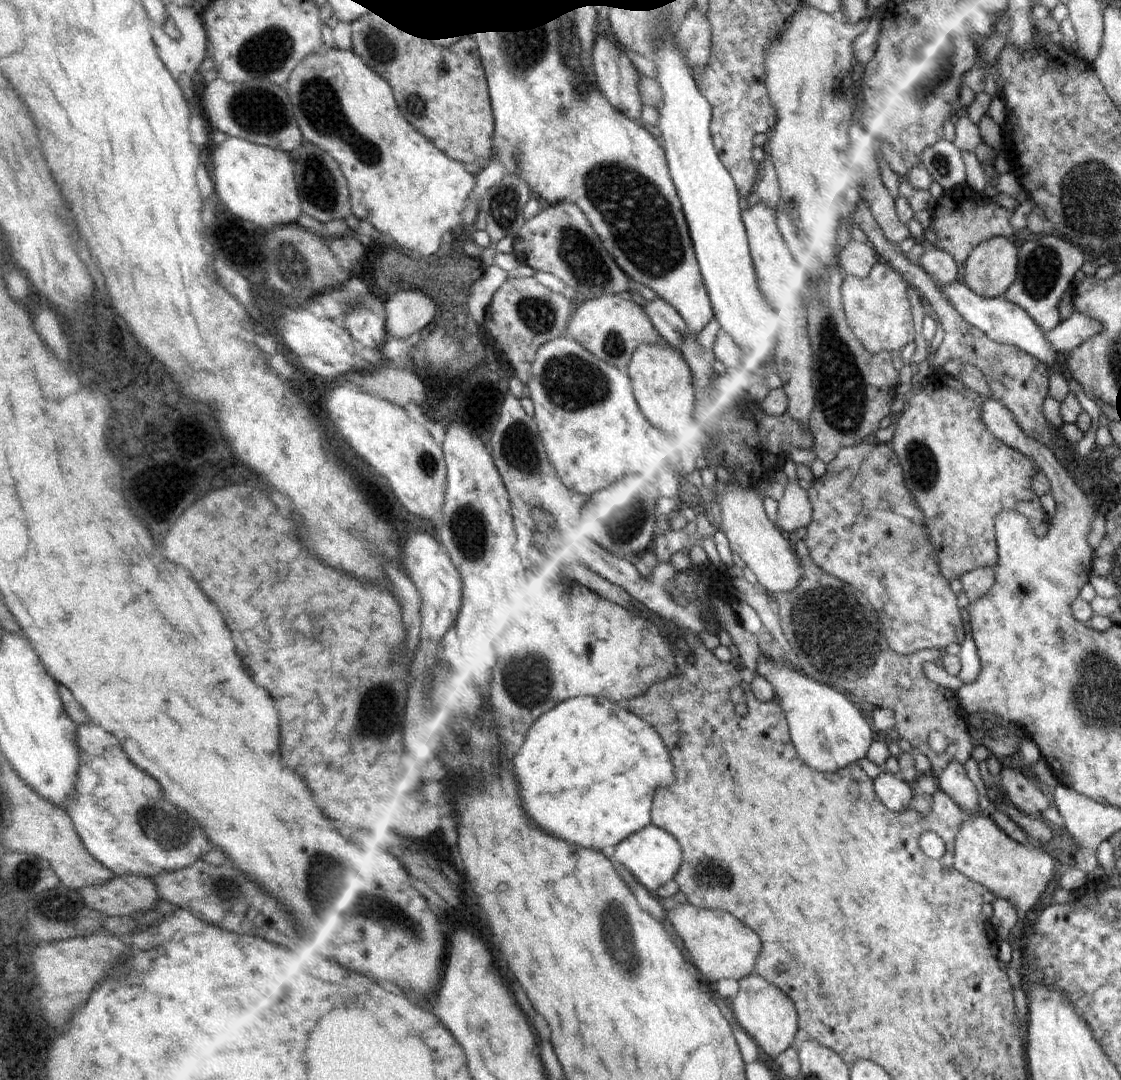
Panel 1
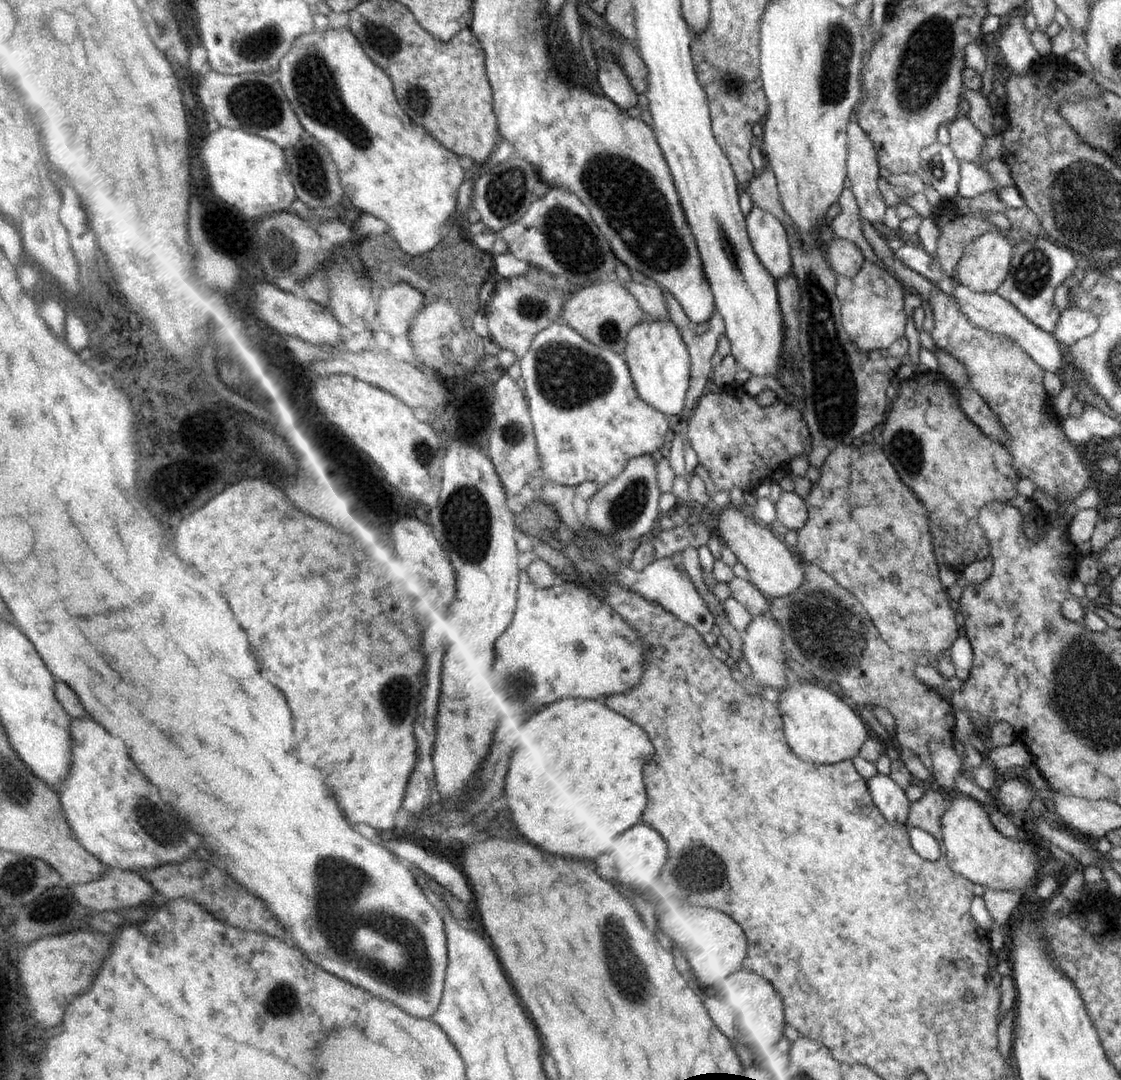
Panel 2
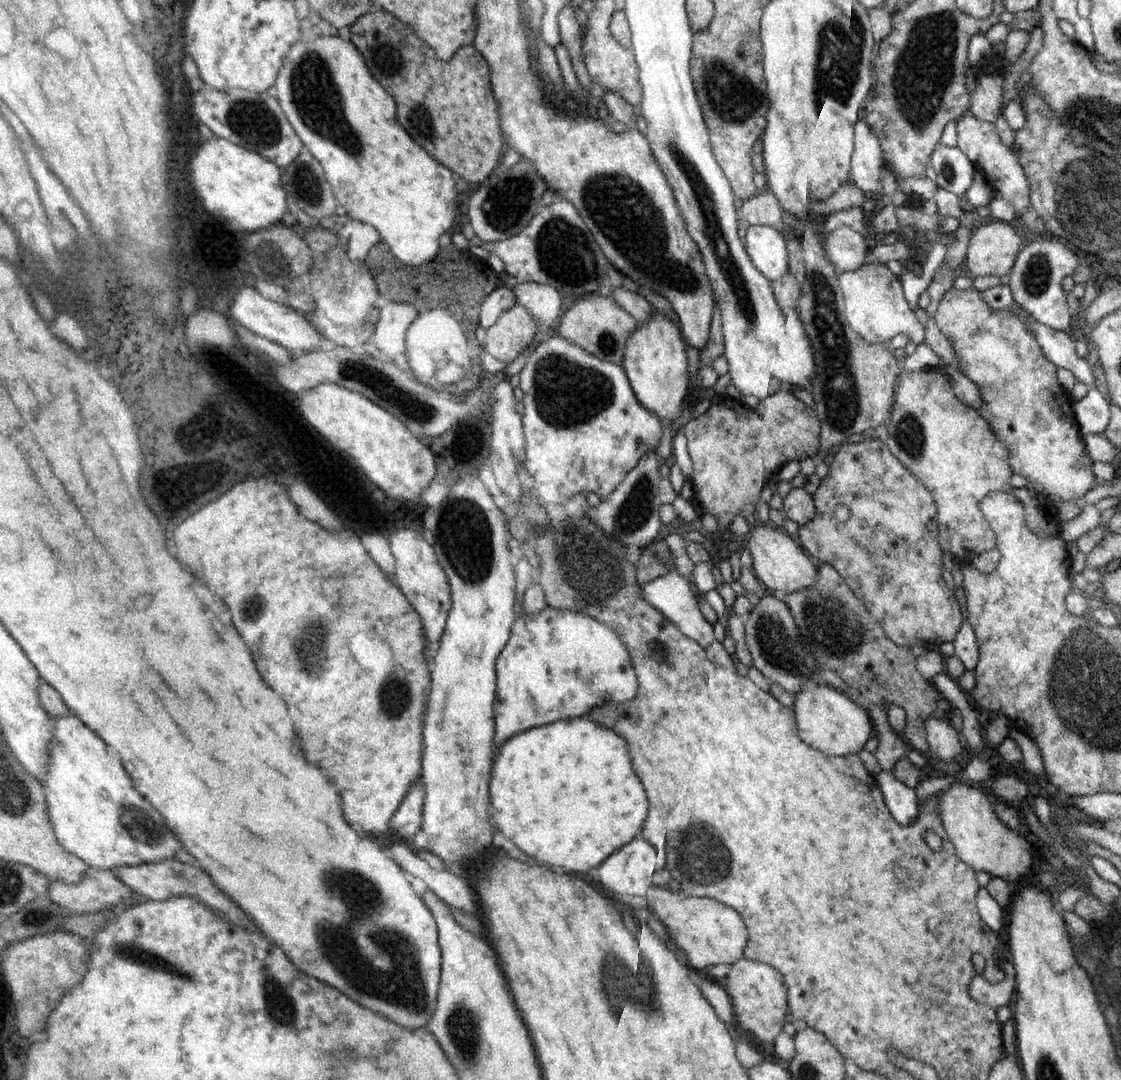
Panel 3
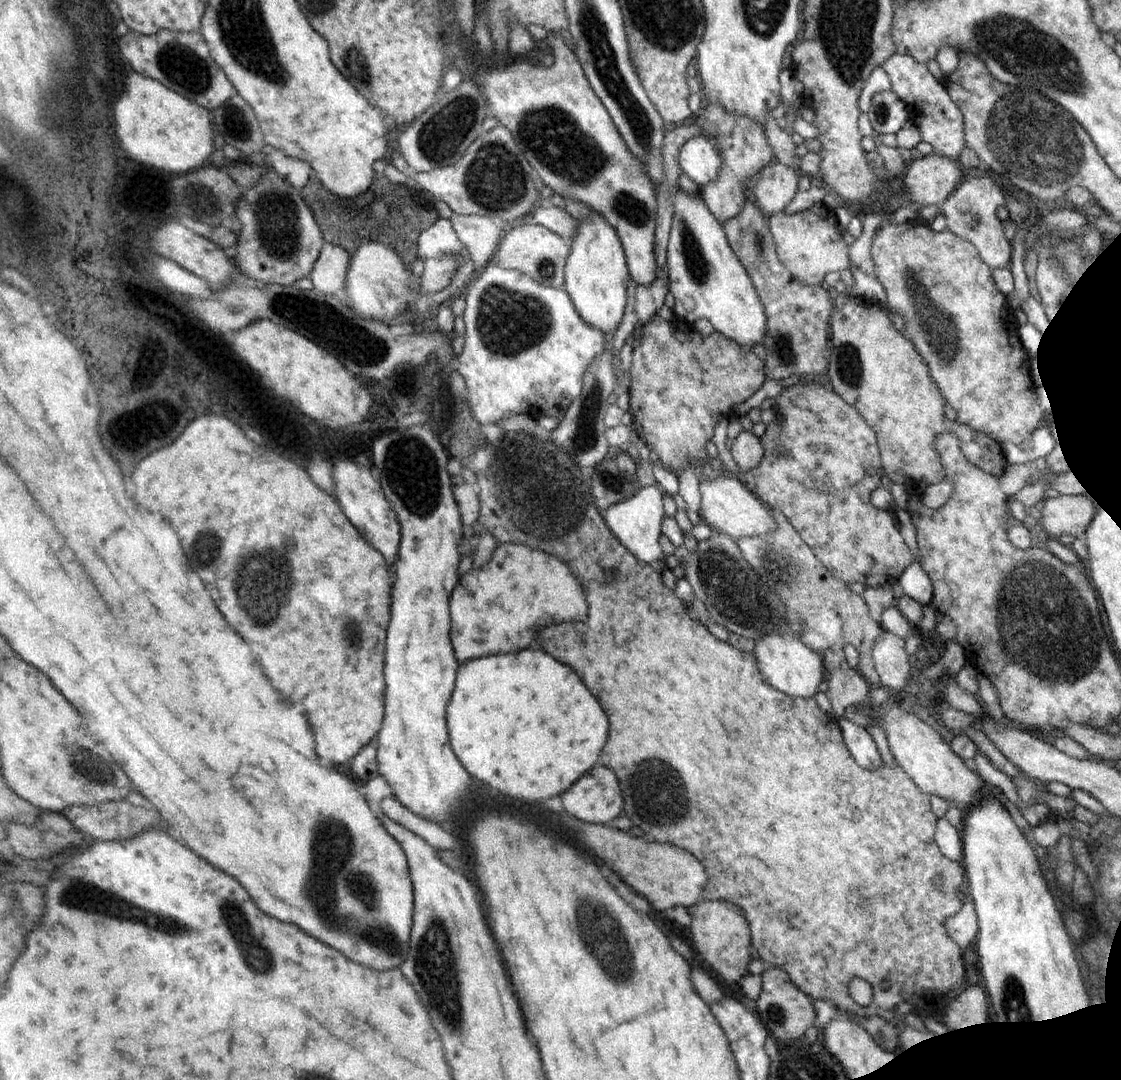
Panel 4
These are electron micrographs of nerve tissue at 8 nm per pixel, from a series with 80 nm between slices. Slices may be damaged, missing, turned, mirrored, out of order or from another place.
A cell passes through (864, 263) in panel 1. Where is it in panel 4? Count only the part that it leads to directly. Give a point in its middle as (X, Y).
(777, 185)

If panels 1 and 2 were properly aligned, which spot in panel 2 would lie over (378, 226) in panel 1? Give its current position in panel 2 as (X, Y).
(377, 217)

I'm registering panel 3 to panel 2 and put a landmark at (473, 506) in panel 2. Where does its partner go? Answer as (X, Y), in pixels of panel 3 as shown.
(474, 522)

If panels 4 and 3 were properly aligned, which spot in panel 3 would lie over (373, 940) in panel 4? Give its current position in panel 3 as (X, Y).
(401, 1003)

